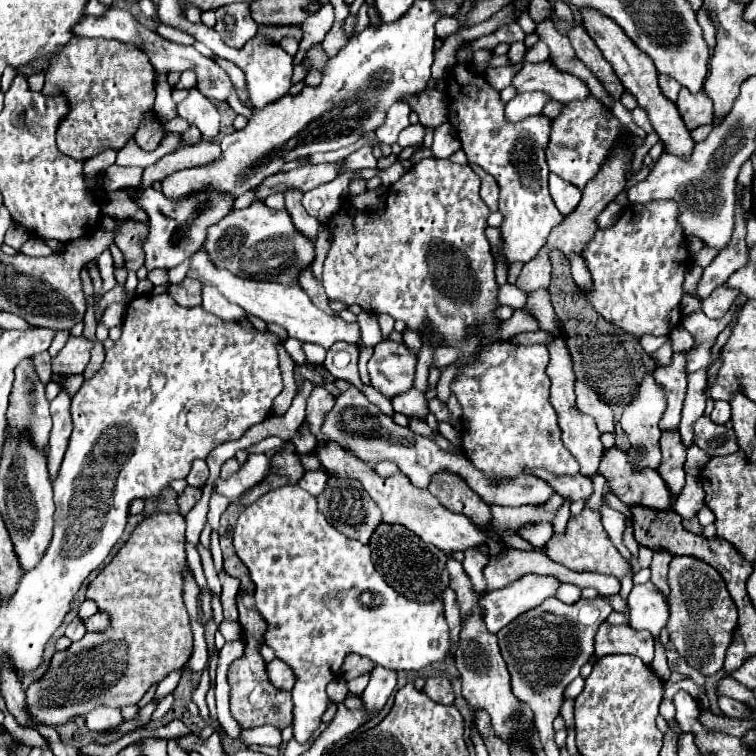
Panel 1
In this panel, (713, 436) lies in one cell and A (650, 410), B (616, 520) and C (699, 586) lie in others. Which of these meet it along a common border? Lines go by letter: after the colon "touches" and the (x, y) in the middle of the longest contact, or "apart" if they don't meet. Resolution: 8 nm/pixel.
A: apart
B: apart
C: apart

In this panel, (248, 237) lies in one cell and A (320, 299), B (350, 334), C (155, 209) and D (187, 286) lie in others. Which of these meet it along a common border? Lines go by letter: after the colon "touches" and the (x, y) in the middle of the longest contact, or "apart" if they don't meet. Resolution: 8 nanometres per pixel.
A: touches (301, 271)
B: touches (244, 277)
C: touches (211, 225)
D: apart

